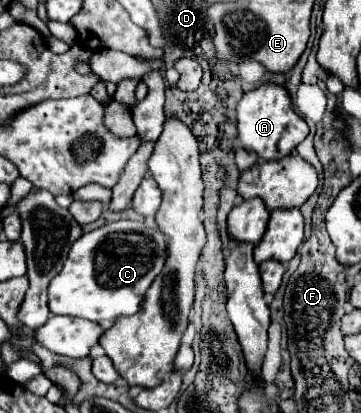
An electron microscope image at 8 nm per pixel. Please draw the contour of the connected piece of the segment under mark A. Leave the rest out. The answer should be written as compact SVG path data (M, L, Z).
M265 83L257 89L243 95L237 105L237 131L239 141L247 149L255 151L263 159L281 159L289 155L309 133L307 123L297 115L291 103L291 95L287 87L277 83Z

